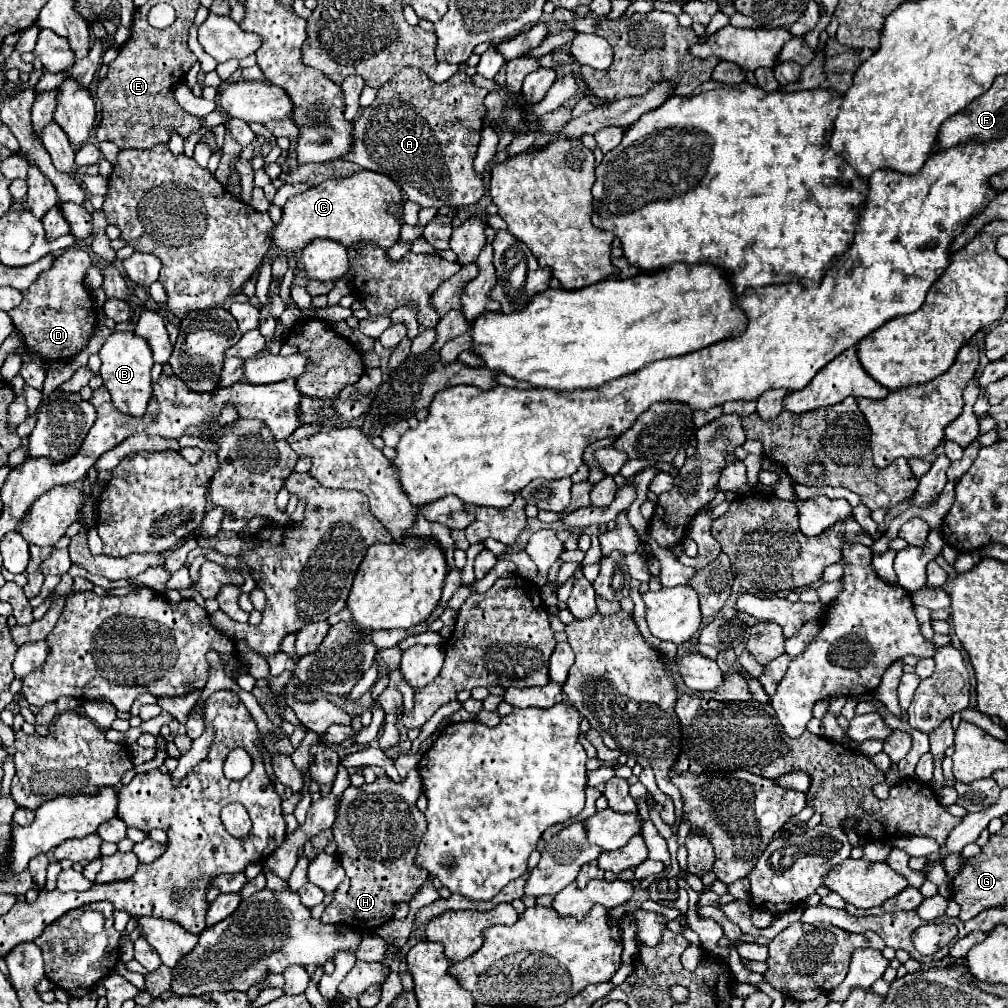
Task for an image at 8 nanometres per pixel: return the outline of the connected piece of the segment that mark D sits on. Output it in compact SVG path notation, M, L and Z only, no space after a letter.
M70 247L60 253L52 269L40 273L40 277L22 295L22 303L8 311L16 329L24 335L24 343L46 359L66 359L78 355L86 345L96 325L96 313L92 297L86 289L86 273L92 267L92 257L84 249Z

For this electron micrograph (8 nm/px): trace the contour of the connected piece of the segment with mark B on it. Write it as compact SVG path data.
M118 331L108 337L108 341L102 345L98 355L102 359L100 377L104 379L104 387L112 395L114 407L124 415L142 417L150 403L150 397L152 397L150 369L152 369L154 361L152 361L152 349L148 347L148 343L144 343L144 339L136 337L130 331Z

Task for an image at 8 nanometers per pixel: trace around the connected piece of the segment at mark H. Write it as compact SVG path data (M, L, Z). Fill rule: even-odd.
M380 775L374 783L364 783L362 787L350 785L344 791L332 833L346 877L338 885L332 903L324 909L324 923L374 931L392 919L392 907L396 903L408 903L428 879L428 873L414 863L416 847L426 829L426 819L416 807L420 793L420 779L394 783L386 775Z

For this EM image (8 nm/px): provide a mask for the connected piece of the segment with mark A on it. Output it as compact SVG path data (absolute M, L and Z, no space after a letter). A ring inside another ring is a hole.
M402 67L400 73L392 75L392 79L378 89L374 103L364 109L360 119L354 121L354 149L344 155L344 159L358 163L368 171L390 175L390 179L400 185L402 195L420 207L440 209L474 205L484 193L482 179L476 177L472 161L480 141L484 119L482 99L486 93L486 89L474 87L466 73L456 73L444 83L434 83L418 67Z

